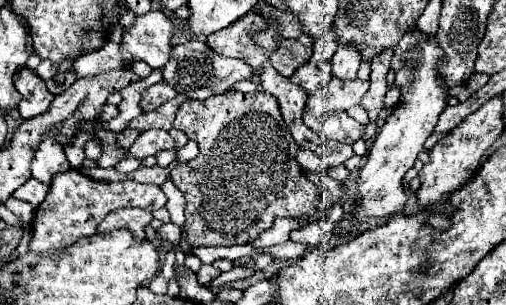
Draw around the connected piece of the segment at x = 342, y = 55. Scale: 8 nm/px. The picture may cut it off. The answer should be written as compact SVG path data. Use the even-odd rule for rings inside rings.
M338 45L338 51L332 59L332 75L346 81L356 79L358 67L360 67L360 59L354 45Z

